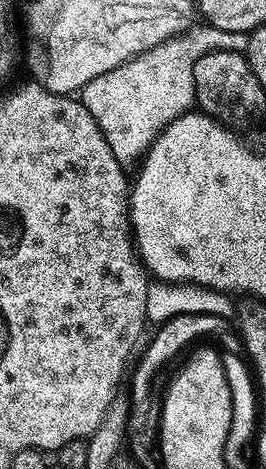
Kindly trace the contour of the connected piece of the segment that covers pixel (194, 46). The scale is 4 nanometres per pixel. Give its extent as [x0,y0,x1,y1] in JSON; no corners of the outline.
[81,26,249,161]

